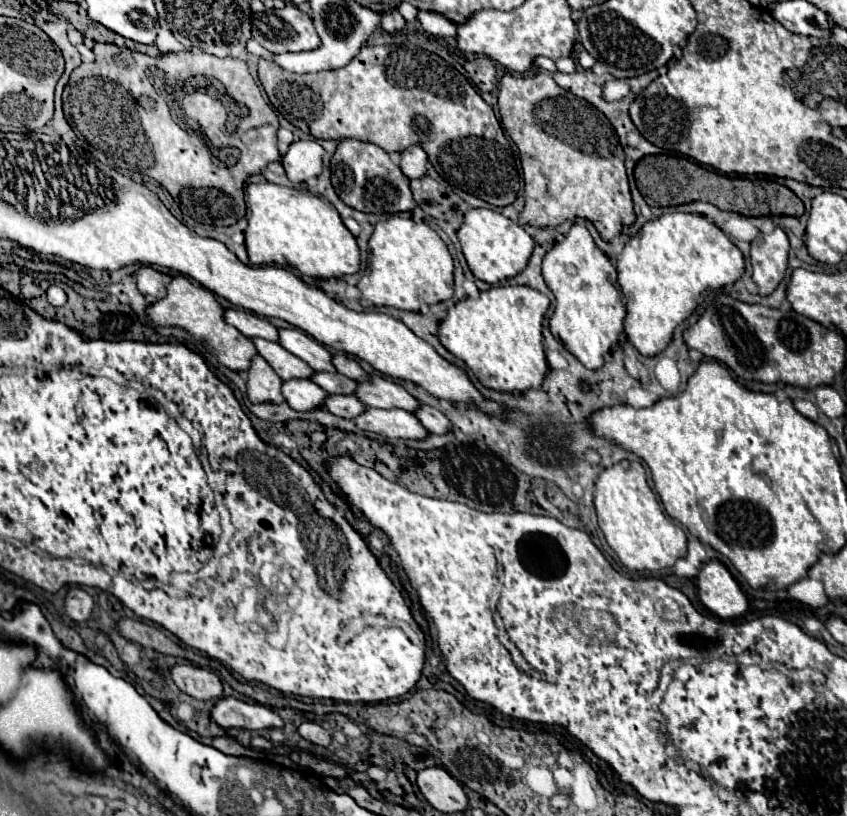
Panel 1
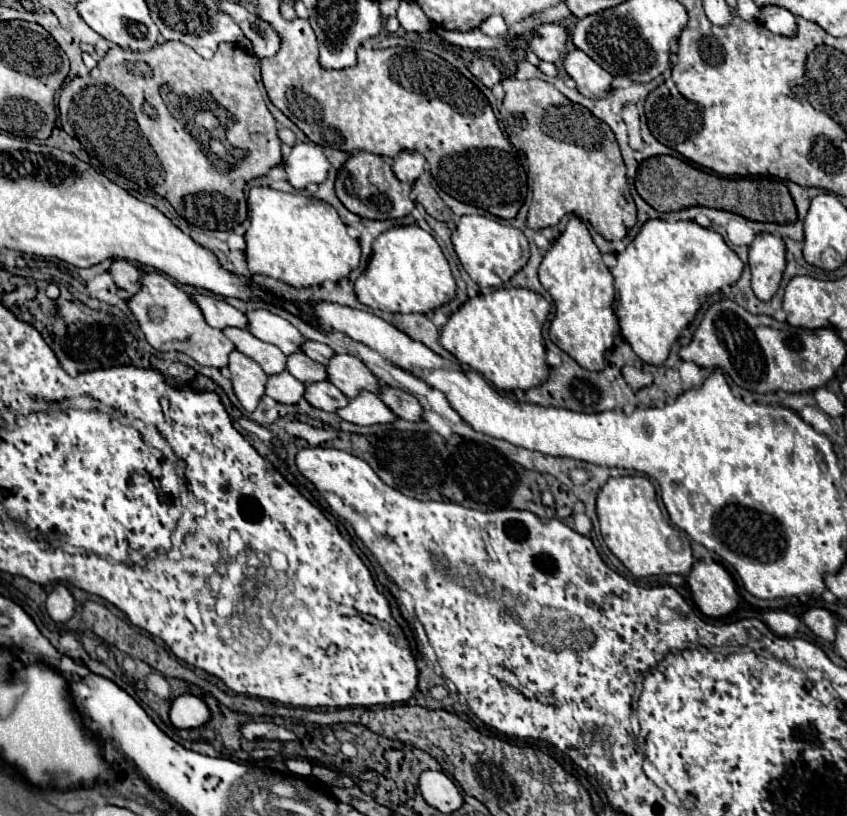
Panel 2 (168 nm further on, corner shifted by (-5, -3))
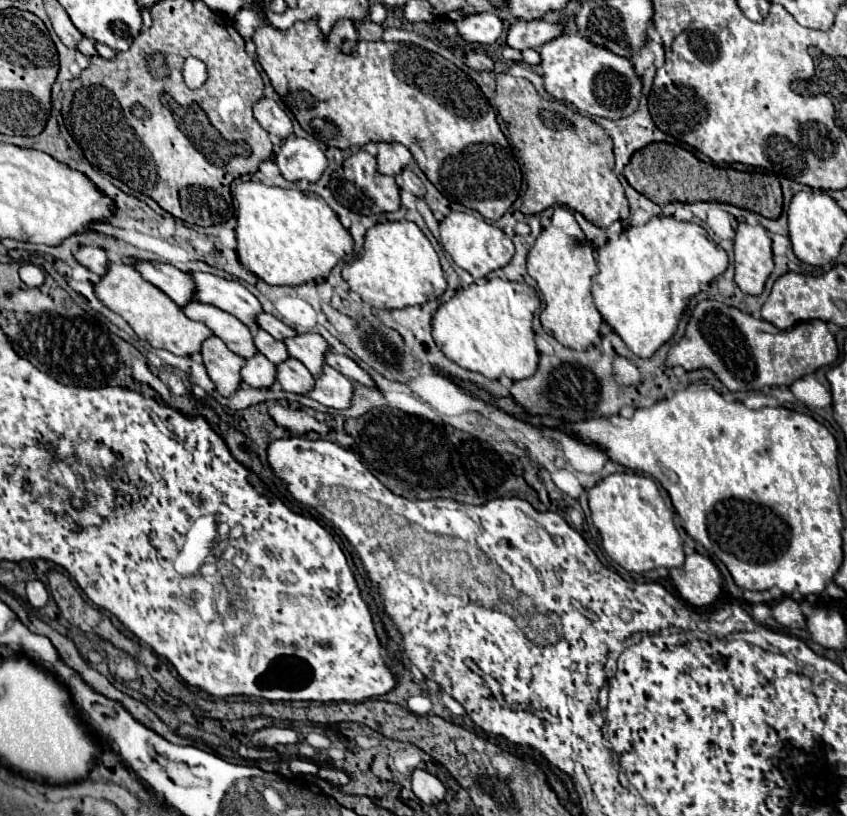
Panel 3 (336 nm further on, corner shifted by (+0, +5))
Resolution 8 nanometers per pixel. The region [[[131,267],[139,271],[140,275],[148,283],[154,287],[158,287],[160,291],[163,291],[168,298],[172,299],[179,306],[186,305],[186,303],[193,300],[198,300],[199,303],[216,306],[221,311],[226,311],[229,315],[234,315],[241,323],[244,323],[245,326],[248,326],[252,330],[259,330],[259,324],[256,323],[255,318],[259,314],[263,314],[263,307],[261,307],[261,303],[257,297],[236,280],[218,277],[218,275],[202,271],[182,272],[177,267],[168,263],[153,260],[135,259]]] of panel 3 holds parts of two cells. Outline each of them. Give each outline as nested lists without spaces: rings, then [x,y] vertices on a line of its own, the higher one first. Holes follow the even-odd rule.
[[[135,259],[131,267],[177,305],[186,305],[194,300],[194,283],[187,272],[182,272],[168,263],[153,260]]]
[[[189,271],[187,275],[194,283],[194,300],[216,306],[237,317],[248,328],[259,330],[255,318],[263,314],[263,307],[244,285],[236,280],[202,271]]]

